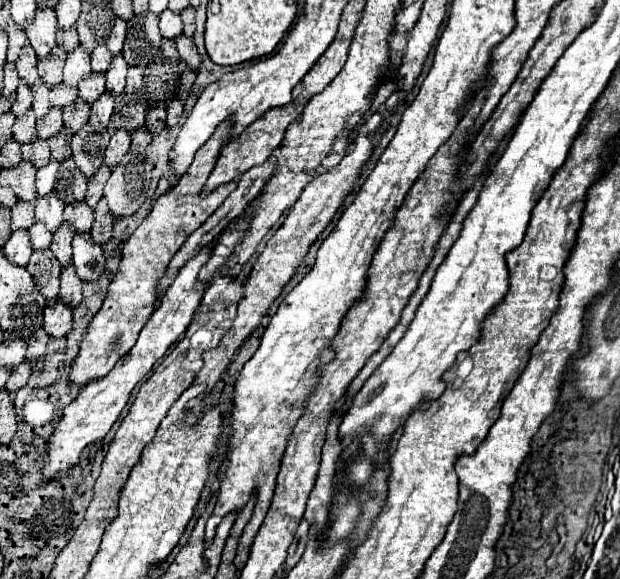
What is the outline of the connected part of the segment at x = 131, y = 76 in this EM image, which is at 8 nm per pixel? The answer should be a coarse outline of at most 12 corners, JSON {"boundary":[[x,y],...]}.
{"boundary":[[128,69],[125,93],[135,94],[144,84],[144,69]]}

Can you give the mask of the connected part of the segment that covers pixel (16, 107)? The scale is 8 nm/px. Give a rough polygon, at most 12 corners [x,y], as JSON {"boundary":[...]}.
{"boundary":[[18,84],[10,112],[22,118],[32,104],[30,86]]}

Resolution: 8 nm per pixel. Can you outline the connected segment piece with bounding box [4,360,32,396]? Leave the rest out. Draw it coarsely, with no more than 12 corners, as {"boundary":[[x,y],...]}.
{"boundary":[[24,360],[12,370],[6,392],[16,394],[30,378],[32,366]]}

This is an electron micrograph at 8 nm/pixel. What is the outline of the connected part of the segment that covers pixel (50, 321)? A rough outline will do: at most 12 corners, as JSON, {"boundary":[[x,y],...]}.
{"boundary":[[60,300],[44,310],[44,330],[62,340],[72,328],[72,312]]}

